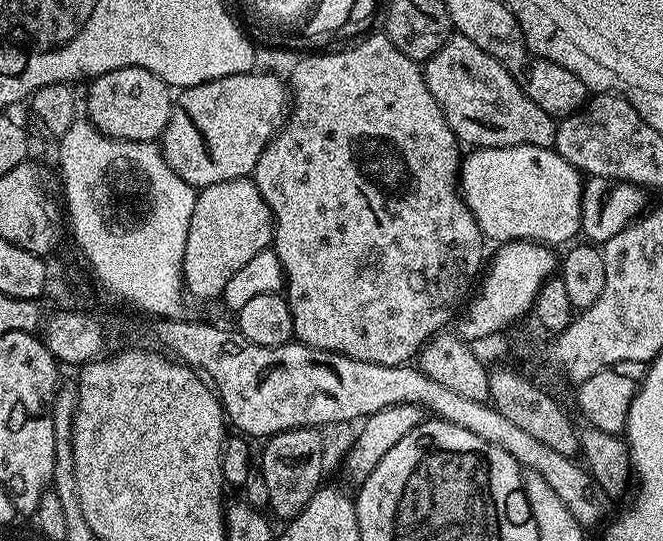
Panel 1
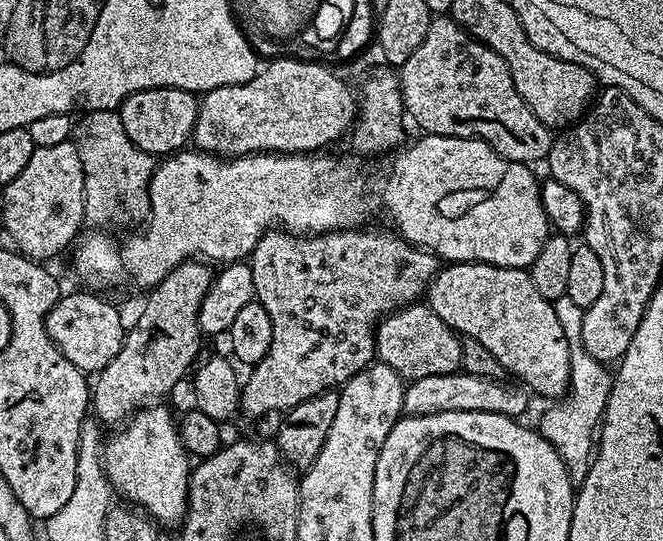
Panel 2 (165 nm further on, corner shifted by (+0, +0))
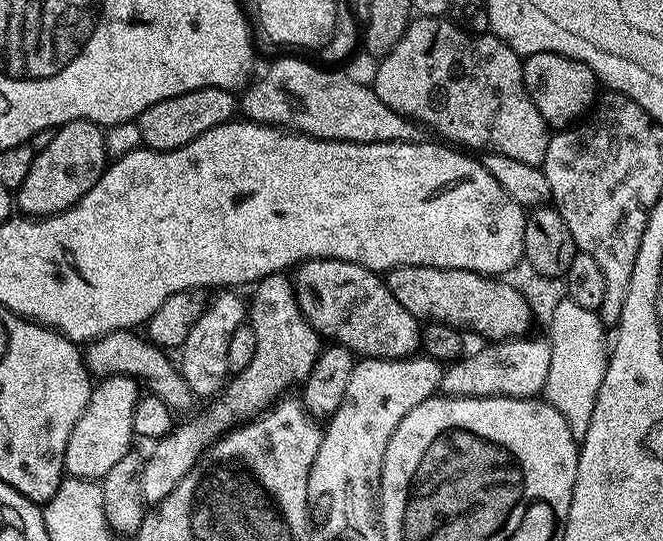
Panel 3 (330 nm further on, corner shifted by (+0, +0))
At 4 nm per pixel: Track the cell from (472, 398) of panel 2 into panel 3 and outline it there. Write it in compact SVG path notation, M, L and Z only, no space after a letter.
M525 334L499 342L492 342L481 352L465 355L463 358L449 363L444 370L444 377L440 383L440 392L445 396L509 396L510 398L537 397L545 386L550 370L551 346L545 337L534 338L532 334Z

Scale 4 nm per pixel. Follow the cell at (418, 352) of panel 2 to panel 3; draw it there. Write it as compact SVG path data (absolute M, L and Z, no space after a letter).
M305 260L295 272L296 301L312 329L321 337L328 339L329 336L329 341L348 348L357 357L374 360L402 360L420 348L421 321L399 304L398 298L390 294L387 283L377 273L345 260Z

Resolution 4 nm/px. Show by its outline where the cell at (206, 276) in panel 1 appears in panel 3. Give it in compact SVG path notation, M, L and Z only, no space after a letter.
M106 376L93 387L90 394L90 402L86 402L86 410L74 430L70 430L70 442L66 442L66 454L64 455L64 471L69 477L77 476L80 480L103 481L110 469L122 458L126 458L128 452L133 451L134 433L134 406L139 402L142 388L137 381L130 376Z

